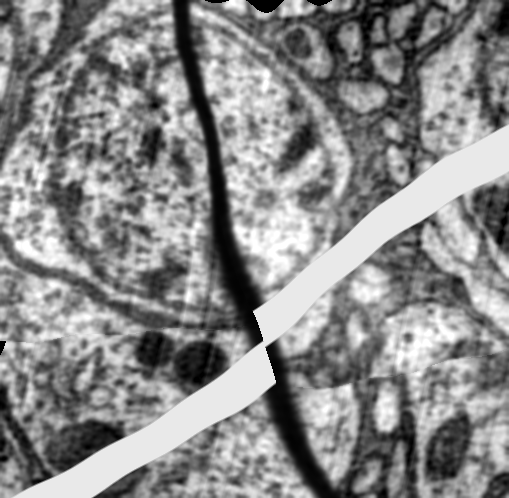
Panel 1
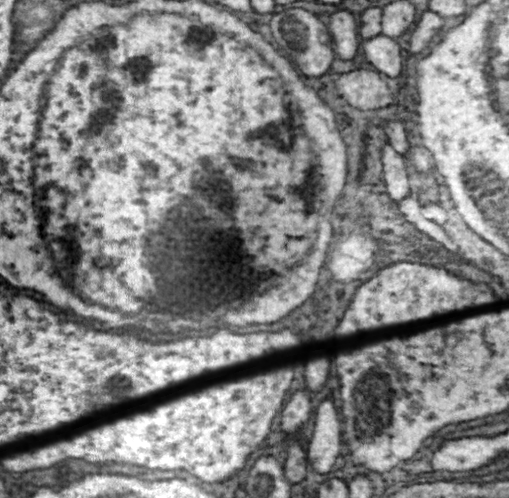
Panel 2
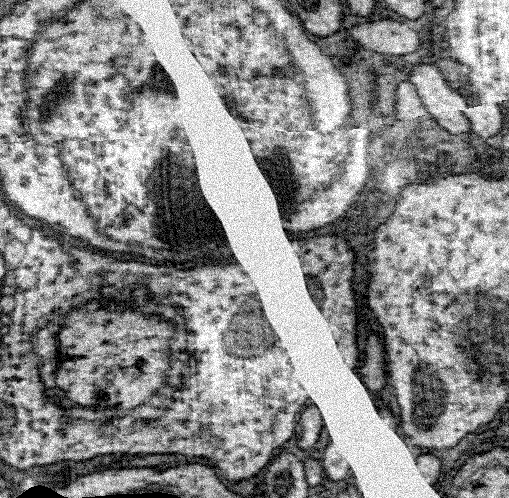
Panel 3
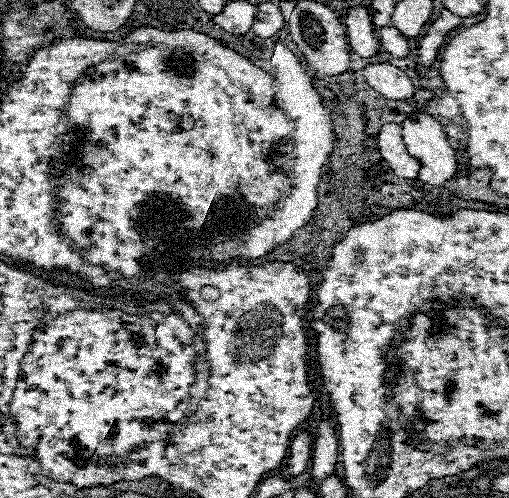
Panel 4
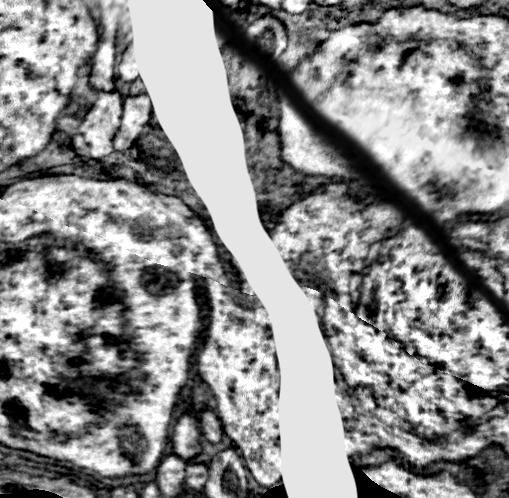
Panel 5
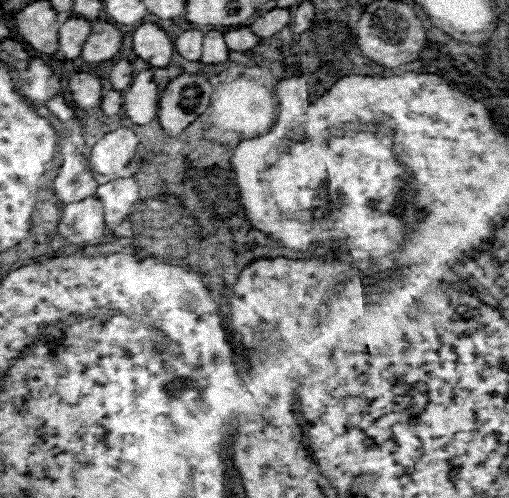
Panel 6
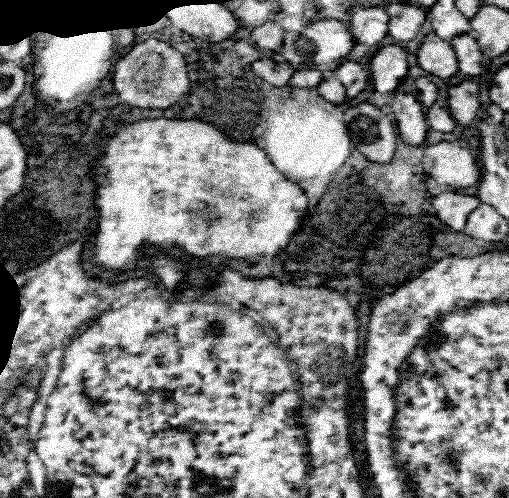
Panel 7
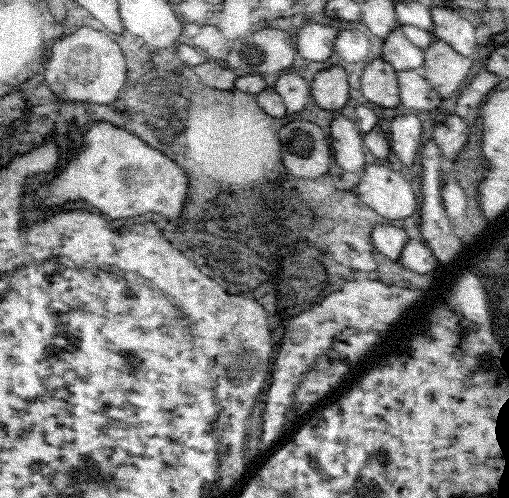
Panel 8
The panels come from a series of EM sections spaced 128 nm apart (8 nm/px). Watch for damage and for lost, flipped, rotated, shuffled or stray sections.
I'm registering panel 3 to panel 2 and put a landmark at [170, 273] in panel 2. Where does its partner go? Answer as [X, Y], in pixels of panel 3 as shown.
[172, 225]

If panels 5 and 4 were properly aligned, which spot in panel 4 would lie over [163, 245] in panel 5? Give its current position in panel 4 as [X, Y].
[370, 269]

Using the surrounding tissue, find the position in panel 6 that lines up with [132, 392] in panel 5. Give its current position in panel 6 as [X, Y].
[168, 492]

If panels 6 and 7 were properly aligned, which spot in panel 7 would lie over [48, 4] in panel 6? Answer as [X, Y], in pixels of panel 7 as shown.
[476, 2]

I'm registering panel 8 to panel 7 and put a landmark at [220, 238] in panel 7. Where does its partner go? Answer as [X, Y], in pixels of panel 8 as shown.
[136, 229]

